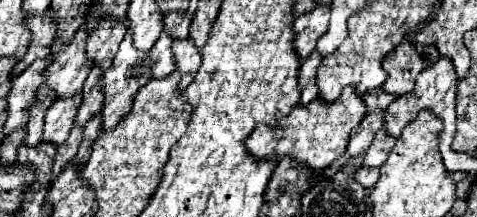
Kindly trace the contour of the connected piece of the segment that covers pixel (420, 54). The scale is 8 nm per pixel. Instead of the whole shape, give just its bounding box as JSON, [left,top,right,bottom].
[382,39,440,95]

